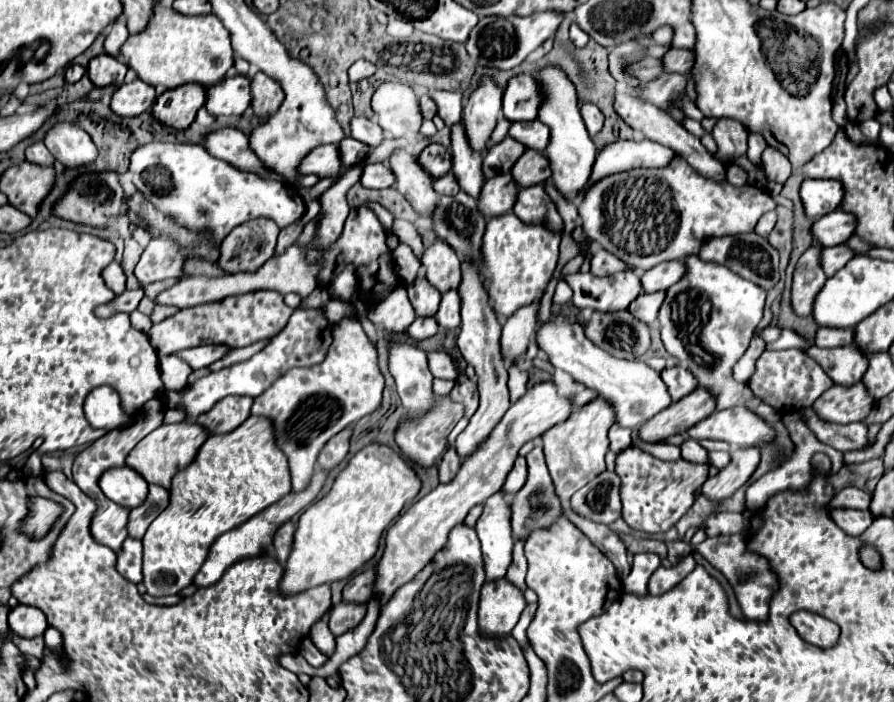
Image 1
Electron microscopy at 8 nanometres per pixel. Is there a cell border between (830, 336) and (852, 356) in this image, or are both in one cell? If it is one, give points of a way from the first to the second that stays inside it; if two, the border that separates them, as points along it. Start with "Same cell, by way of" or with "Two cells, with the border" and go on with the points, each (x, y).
Two cells, with the border (813, 343), (817, 345), (817, 347), (837, 348), (845, 345), (851, 345), (851, 343), (854, 342)

